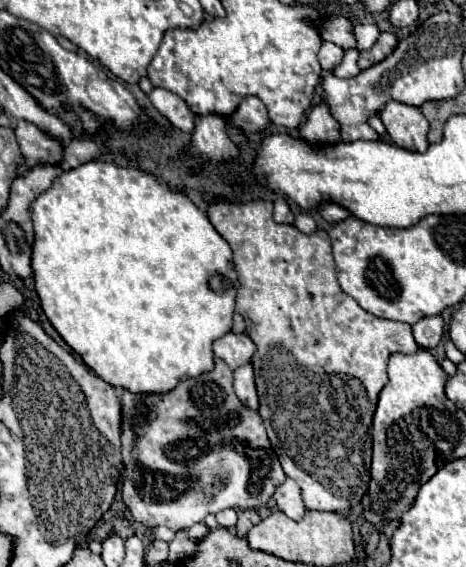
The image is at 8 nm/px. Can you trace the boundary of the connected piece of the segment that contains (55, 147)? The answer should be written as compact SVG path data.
M18 122L16 126L16 138L20 144L20 150L26 158L26 164L18 168L18 174L24 174L28 168L36 164L60 164L62 160L62 146L60 142L46 136L42 130L38 130L30 122Z

